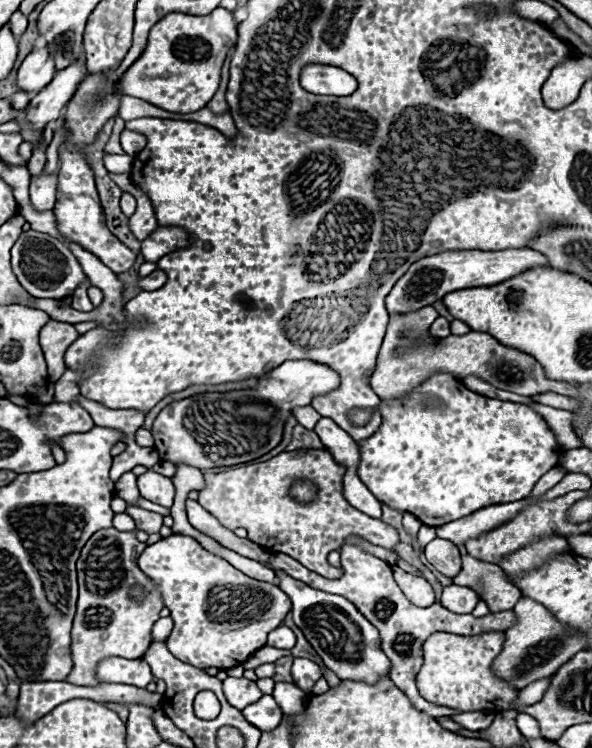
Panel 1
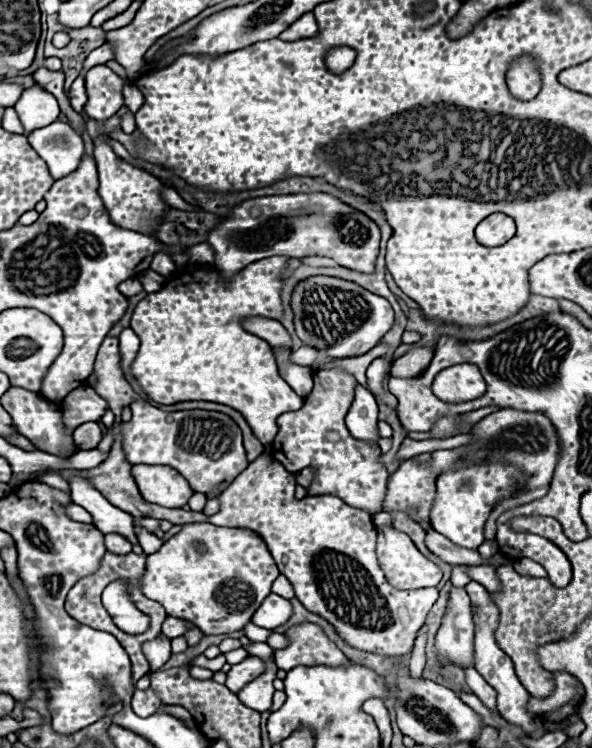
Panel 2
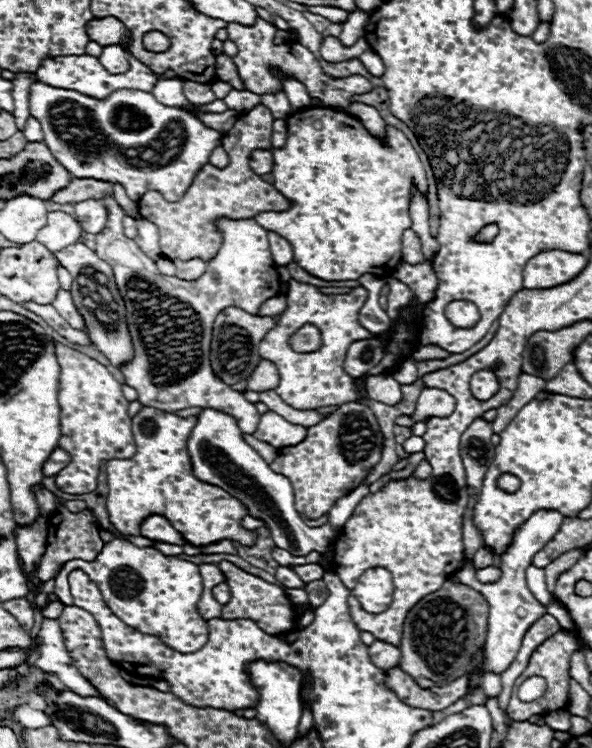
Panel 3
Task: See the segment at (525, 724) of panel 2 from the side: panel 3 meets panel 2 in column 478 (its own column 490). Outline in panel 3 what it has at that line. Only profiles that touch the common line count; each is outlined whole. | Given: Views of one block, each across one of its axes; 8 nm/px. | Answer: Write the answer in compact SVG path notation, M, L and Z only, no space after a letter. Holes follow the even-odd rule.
M538 510L538 512L534 512L532 518L528 518L528 522L524 522L524 526L520 526L514 532L514 536L510 540L510 546L500 556L500 572L502 572L500 582L480 584L476 580L474 566L466 558L458 564L458 570L454 572L454 576L462 584L468 584L468 586L480 590L484 594L488 606L490 606L490 610L488 610L488 636L486 636L486 644L484 644L484 662L482 662L482 668L472 674L472 678L468 682L468 692L474 692L474 688L480 686L486 672L502 674L514 662L514 658L518 654L518 648L520 648L520 642L522 642L528 626L532 626L532 622L536 622L536 618L540 618L540 614L546 612L546 608L528 590L524 570L530 566L530 560L536 552L542 550L554 538L554 534L560 530L562 520L564 520L564 516L556 510Z

